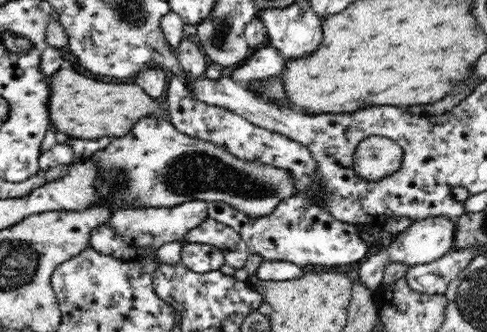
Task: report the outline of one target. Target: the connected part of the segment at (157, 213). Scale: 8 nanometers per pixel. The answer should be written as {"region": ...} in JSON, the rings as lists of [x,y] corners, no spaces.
{"region":[[[190,200],[182,202],[179,206],[173,208],[138,208],[129,206],[129,208],[121,208],[121,210],[113,211],[111,218],[107,220],[107,227],[115,230],[121,238],[128,244],[137,248],[150,247],[157,250],[160,246],[170,242],[178,242],[182,245],[187,244],[185,234],[197,226],[201,226],[208,216],[208,203],[206,200]]]}

